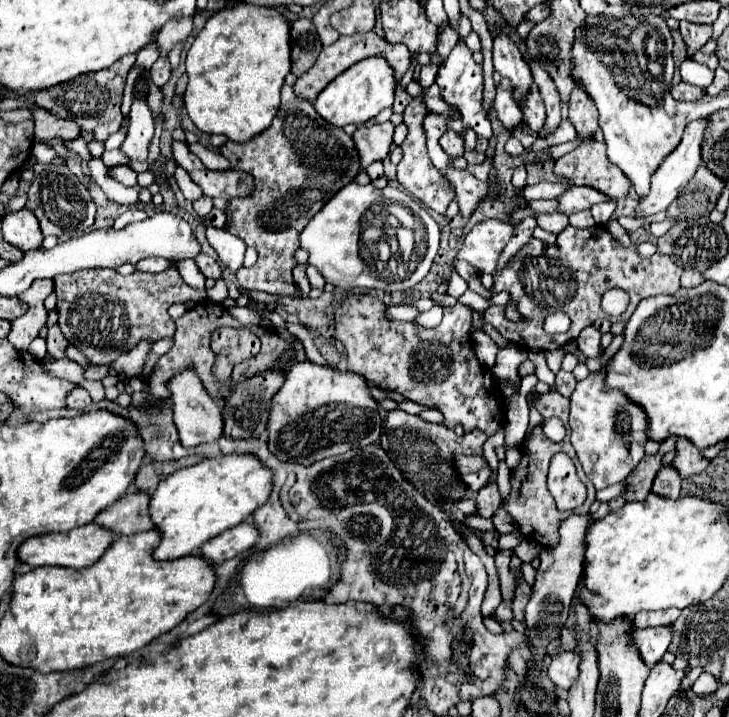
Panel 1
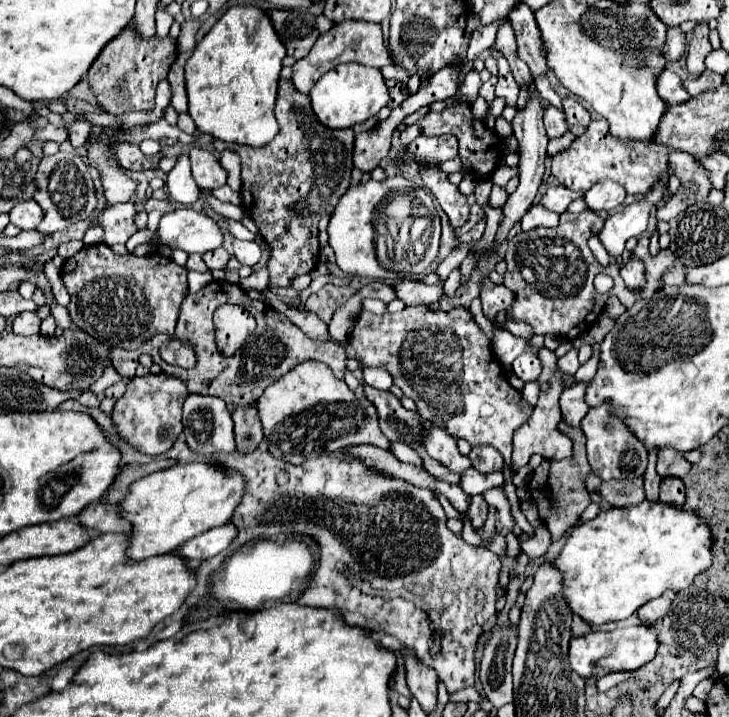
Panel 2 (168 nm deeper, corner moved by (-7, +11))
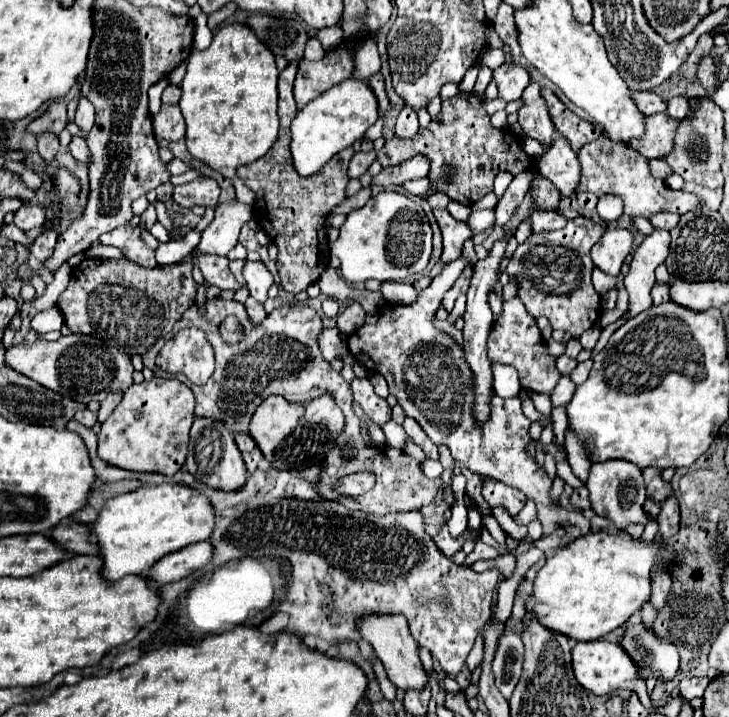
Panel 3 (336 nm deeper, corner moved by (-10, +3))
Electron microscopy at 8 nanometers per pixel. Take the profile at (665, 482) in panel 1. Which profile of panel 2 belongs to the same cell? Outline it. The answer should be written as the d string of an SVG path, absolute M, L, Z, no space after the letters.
M667 477L667 481L661 481L661 489L659 489L659 501L665 505L677 505L681 507L685 501L685 489L683 489L683 481L675 479L675 477Z

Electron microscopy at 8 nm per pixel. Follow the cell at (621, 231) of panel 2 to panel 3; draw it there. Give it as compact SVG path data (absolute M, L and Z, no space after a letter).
M614 227L608 229L592 247L592 261L608 275L618 275L620 267L630 253L634 243L634 235L630 229Z

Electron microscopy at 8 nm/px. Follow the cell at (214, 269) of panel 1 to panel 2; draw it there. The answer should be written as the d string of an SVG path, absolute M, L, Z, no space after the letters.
M219 247L219 249L203 255L203 261L205 261L205 265L209 267L209 271L217 271L217 269L225 269L229 257L231 257L231 255L229 255L223 247Z

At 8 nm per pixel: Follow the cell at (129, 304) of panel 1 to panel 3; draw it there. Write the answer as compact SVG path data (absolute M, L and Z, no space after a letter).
M86 257L80 265L72 267L70 283L66 291L58 297L58 309L64 315L64 321L72 333L84 333L98 337L102 341L110 341L118 345L122 353L144 355L160 337L166 337L172 327L182 319L182 313L196 303L196 285L192 279L192 261L180 261L164 267L142 267L128 259L92 259Z

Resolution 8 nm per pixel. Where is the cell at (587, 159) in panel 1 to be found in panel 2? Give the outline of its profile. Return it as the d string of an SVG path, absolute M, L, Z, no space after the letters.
M605 119L599 121L591 121L591 125L587 127L587 131L579 137L573 139L573 143L557 153L555 157L551 157L551 173L555 175L555 179L573 189L573 191L587 191L591 189L597 181L603 179L611 179L615 183L619 183L621 187L625 187L625 191L629 195L647 195L649 191L653 191L653 187L657 183L665 183L665 193L663 199L669 197L669 165L667 165L667 147L665 145L647 145L647 143L639 143L639 149L629 147L625 143L621 143L619 139L611 137L609 133L609 123Z

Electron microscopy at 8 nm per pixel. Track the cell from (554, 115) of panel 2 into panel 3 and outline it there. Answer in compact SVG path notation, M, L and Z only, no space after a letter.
M558 135L550 151L538 159L538 171L542 177L550 179L562 195L574 193L580 177L580 163L576 153L570 149L570 143L562 135Z

